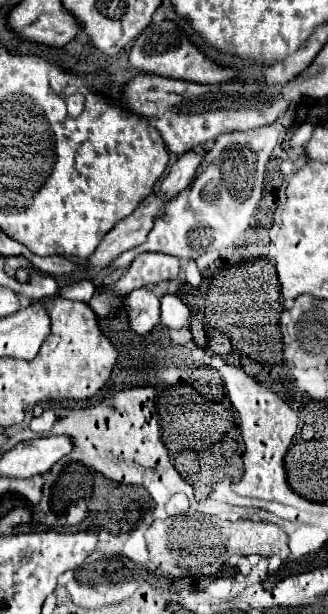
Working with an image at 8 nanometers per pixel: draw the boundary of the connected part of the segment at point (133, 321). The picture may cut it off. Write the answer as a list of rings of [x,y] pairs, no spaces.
[[[146,287],[136,289],[126,297],[126,311],[130,327],[138,335],[146,335],[160,321],[160,299]]]

